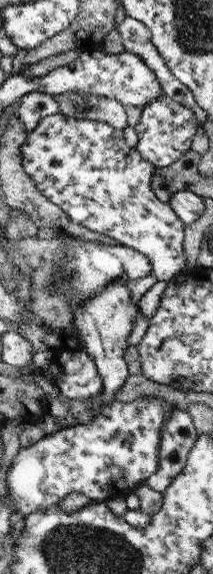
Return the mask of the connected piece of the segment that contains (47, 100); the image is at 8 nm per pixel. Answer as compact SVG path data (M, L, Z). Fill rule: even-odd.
M30 92L18 99L17 116L22 120L28 134L42 118L58 112L58 104L53 94Z

